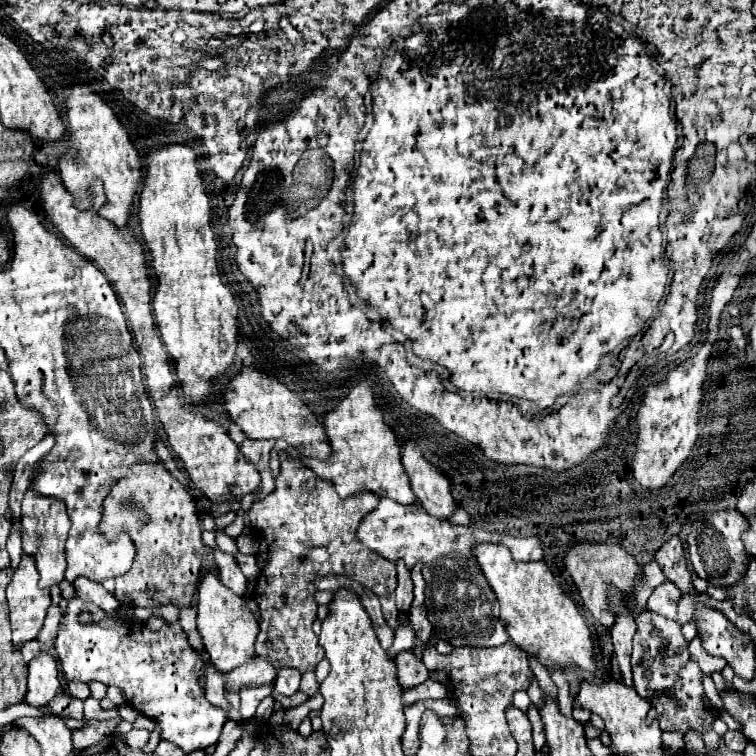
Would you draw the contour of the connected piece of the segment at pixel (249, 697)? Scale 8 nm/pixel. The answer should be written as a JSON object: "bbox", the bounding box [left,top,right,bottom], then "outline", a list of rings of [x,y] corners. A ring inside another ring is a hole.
{"bbox":[241,686,271,720],"outline":[[[271,686],[267,688],[247,688],[247,692],[243,692],[241,696],[241,718],[249,720],[255,718],[255,710],[259,706],[259,702],[271,694]]]}

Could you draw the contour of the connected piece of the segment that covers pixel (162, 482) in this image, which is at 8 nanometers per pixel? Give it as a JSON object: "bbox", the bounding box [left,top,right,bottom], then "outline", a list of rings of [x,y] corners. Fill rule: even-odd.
{"bbox":[99,460,203,606],"outline":[[[163,460],[157,462],[135,462],[127,468],[127,476],[119,478],[109,496],[103,500],[103,512],[99,522],[99,532],[103,538],[111,540],[121,536],[123,532],[135,540],[135,560],[129,574],[115,578],[115,598],[125,606],[191,606],[195,584],[201,576],[203,566],[203,540],[201,540],[201,522],[197,516],[197,506],[193,496],[183,488],[183,484],[173,478],[173,474],[165,468]],[[131,500],[141,504],[147,512],[147,522],[139,524],[125,510],[125,502]]]}

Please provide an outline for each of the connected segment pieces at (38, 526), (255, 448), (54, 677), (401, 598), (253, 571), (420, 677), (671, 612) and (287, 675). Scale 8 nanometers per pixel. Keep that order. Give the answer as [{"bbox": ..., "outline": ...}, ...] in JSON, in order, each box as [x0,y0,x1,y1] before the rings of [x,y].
[{"bbox":[21,486,71,588],"outline":[[[31,486],[27,488],[21,502],[21,524],[23,524],[23,550],[35,556],[37,570],[41,576],[39,586],[49,588],[63,580],[65,574],[65,540],[71,528],[71,520],[63,506],[63,500],[53,496],[39,496]]]},{"bbox":[241,438,275,498],"outline":[[[245,438],[241,444],[241,452],[247,454],[247,458],[255,464],[255,468],[261,474],[261,480],[263,480],[261,498],[267,496],[275,486],[269,470],[269,452],[273,450],[273,446],[275,446],[275,440],[253,440],[253,438]]]},{"bbox":[25,650,59,706],"outline":[[[45,650],[39,652],[39,656],[29,662],[25,702],[31,706],[43,706],[59,692],[59,686],[57,658]]]},{"bbox":[395,560,413,612],"outline":[[[397,560],[397,590],[395,590],[395,602],[399,612],[407,612],[413,602],[413,582],[409,568],[403,564],[403,560]]]},{"bbox":[235,554,259,580],"outline":[[[235,554],[237,564],[241,566],[241,572],[247,576],[247,580],[253,580],[259,574],[259,562],[255,554]]]},{"bbox":[395,650,429,688],"outline":[[[403,650],[395,656],[395,664],[397,664],[397,676],[399,676],[399,684],[403,688],[411,688],[417,686],[421,682],[425,682],[429,678],[429,670],[425,668],[425,664],[421,662],[421,658],[417,654],[413,654],[413,650]]]},{"bbox":[647,580,681,620],"outline":[[[665,580],[661,586],[657,586],[651,594],[651,598],[647,600],[647,608],[653,612],[661,612],[663,616],[667,616],[669,620],[677,618],[677,600],[679,600],[681,592],[679,588],[675,588],[675,584],[671,584],[669,580]]]},{"bbox":[275,668,301,696],"outline":[[[281,668],[277,672],[277,678],[275,678],[275,690],[283,696],[291,696],[297,692],[299,688],[299,680],[301,680],[301,672],[295,670],[295,668]]]}]

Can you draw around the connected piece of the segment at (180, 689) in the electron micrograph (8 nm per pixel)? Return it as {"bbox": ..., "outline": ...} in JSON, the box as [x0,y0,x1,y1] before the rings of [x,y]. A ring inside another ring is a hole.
{"bbox":[55,600,225,752],"outline":[[[69,600],[67,612],[59,622],[59,630],[57,630],[57,638],[55,638],[55,650],[57,650],[57,656],[61,660],[65,680],[67,682],[71,682],[71,680],[81,680],[81,682],[99,680],[99,682],[121,688],[127,702],[137,712],[141,712],[141,714],[145,714],[145,716],[149,716],[161,724],[161,738],[177,744],[185,752],[195,752],[195,750],[201,750],[205,746],[215,744],[219,734],[221,734],[221,728],[225,724],[223,722],[225,720],[223,710],[205,698],[201,678],[207,674],[209,664],[203,662],[201,652],[197,652],[189,644],[189,638],[187,638],[185,630],[181,628],[181,624],[179,622],[165,624],[165,628],[163,628],[165,636],[161,636],[161,630],[159,632],[147,632],[143,628],[143,624],[125,624],[123,620],[119,620],[111,628],[101,628],[99,620],[105,616],[103,610],[97,606],[91,606],[91,604],[87,604],[87,606],[81,606],[81,604],[83,602]],[[83,610],[87,610],[91,614],[91,618],[93,618],[91,624],[79,622],[79,614]]]}

